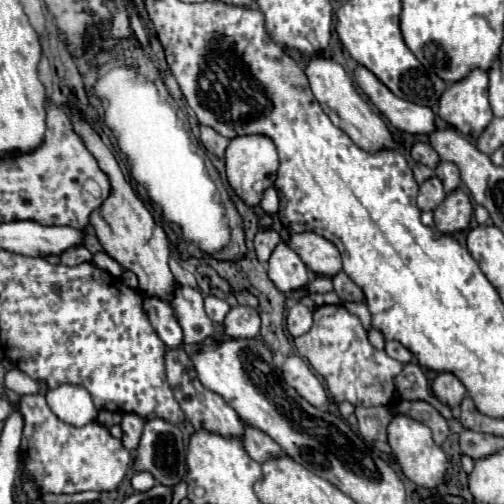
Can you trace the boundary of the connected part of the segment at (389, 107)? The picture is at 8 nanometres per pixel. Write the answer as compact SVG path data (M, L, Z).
M358 67L356 79L370 101L378 107L378 111L388 117L388 121L406 133L412 135L430 135L436 131L436 115L430 107L416 105L412 101L396 97L386 85L382 85L368 69Z

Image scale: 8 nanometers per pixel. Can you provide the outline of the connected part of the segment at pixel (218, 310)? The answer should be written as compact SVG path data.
M208 295L208 297L204 299L204 307L206 307L206 315L208 315L214 323L218 323L218 325L224 323L224 317L226 317L228 311L230 311L230 305L228 305L224 299L218 299L218 297L214 297L214 295Z

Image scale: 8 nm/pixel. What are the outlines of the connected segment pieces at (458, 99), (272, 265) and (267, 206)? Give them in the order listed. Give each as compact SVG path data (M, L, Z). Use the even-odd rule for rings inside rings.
M472 69L464 79L452 83L440 97L438 115L460 133L478 137L492 121L488 73L484 69Z
M280 243L272 253L272 259L268 261L268 277L282 293L302 289L308 283L306 265L286 243Z
M270 187L268 191L264 191L264 197L262 197L260 207L262 207L268 215L276 215L276 213L278 213L278 193L276 193L274 187Z

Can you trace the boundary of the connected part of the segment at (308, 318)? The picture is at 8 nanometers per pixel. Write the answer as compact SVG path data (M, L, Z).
M302 303L294 305L294 307L288 311L286 327L288 327L288 331L290 331L292 337L300 337L300 335L308 333L310 327L312 327L312 311L310 311L308 307L304 307Z

